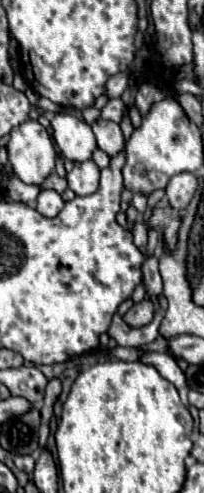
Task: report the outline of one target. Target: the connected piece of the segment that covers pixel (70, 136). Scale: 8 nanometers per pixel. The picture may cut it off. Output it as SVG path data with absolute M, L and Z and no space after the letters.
M59 113L51 119L51 127L53 127L55 143L65 159L71 159L75 163L91 159L93 151L97 149L97 143L89 123L73 115Z

